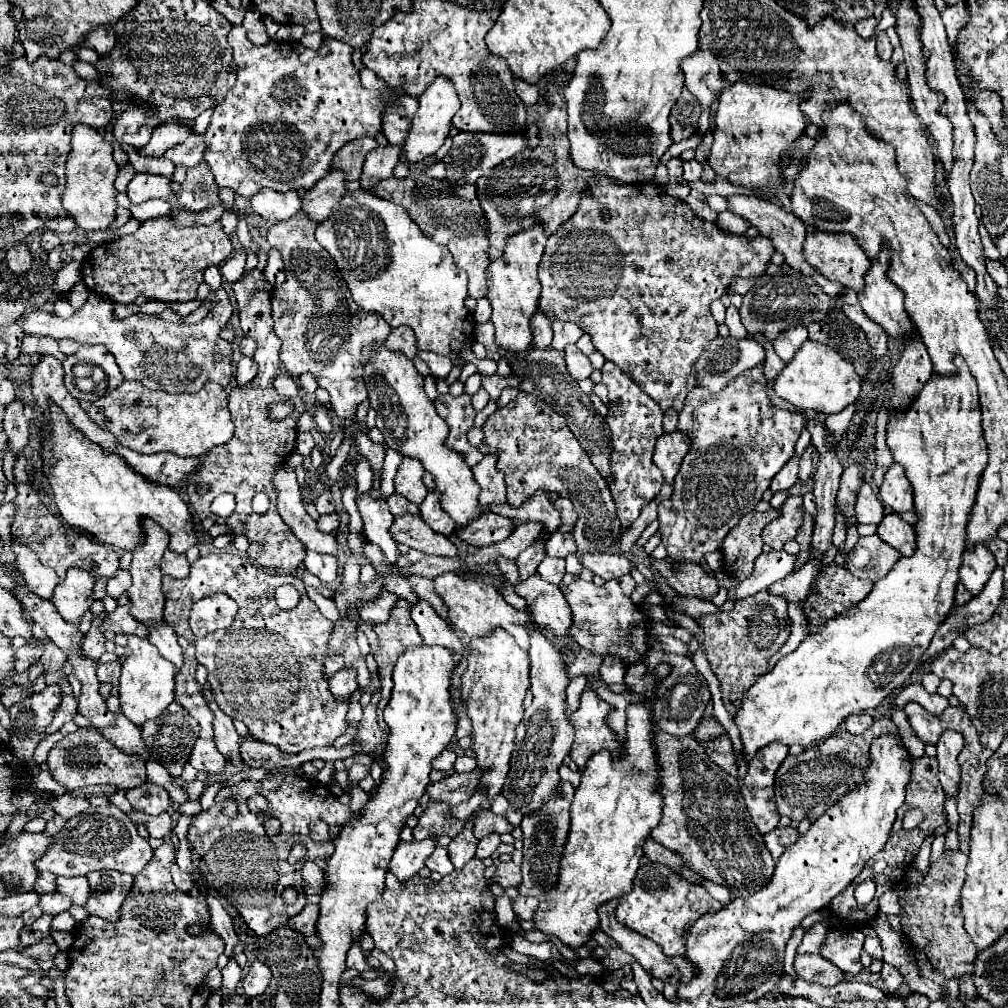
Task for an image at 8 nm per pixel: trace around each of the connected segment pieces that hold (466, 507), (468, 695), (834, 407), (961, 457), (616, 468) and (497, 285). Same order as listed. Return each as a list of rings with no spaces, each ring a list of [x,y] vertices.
[[[375,343],[371,359],[363,367],[363,381],[367,385],[371,407],[377,411],[377,427],[385,435],[385,443],[403,455],[417,457],[435,477],[437,489],[443,493],[443,509],[457,523],[455,527],[465,527],[471,519],[479,517],[479,485],[475,485],[473,473],[463,457],[443,445],[449,427],[437,415],[433,401],[423,391],[423,375],[415,369],[413,361],[405,355],[399,355],[399,351],[387,351],[385,343]]]
[[[491,631],[487,639],[471,639],[467,655],[467,671],[463,673],[461,697],[467,703],[467,713],[473,723],[473,751],[477,765],[487,773],[481,775],[481,787],[487,787],[489,799],[481,809],[489,809],[491,801],[501,793],[505,775],[509,771],[509,759],[513,753],[515,727],[523,719],[523,699],[529,689],[529,653],[523,651],[507,631]]]
[[[805,341],[803,347],[795,353],[793,361],[787,363],[779,373],[773,389],[781,399],[793,403],[799,409],[813,409],[831,415],[857,401],[861,391],[861,377],[855,373],[855,367],[831,351],[831,347],[815,341]]]
[[[955,355],[955,367],[959,367],[959,375],[933,373],[923,385],[921,395],[917,395],[907,409],[893,411],[887,423],[887,445],[913,485],[915,511],[919,513],[919,521],[915,523],[917,549],[913,557],[899,559],[887,577],[877,581],[873,591],[861,603],[827,621],[819,635],[807,635],[791,655],[783,657],[769,673],[759,675],[755,685],[745,691],[739,711],[733,717],[741,735],[741,757],[745,763],[755,757],[755,751],[769,743],[809,747],[829,737],[851,713],[875,709],[885,697],[907,683],[939,623],[951,613],[961,555],[967,541],[967,519],[979,491],[979,475],[983,475],[983,467],[987,467],[987,443],[983,443],[983,431],[979,427],[979,395],[975,395],[975,379],[971,379],[961,355]]]
[[[607,361],[601,371],[603,371],[603,383],[609,389],[609,405],[607,405],[609,413],[605,421],[613,435],[611,437],[613,449],[609,453],[613,477],[607,483],[613,493],[621,525],[627,529],[639,517],[639,511],[661,491],[663,485],[663,473],[653,463],[655,441],[657,437],[663,435],[663,425],[661,425],[663,411],[615,363]]]
[[[541,227],[521,231],[507,241],[505,255],[497,261],[491,261],[487,269],[487,297],[493,305],[491,323],[495,325],[495,345],[509,353],[529,351],[533,345],[531,319],[539,309],[541,283],[537,279],[537,265],[543,257],[547,237]]]

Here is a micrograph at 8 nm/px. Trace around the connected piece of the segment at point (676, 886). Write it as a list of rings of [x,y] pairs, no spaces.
[[[647,863],[639,867],[629,895],[623,895],[623,899],[619,899],[615,915],[629,929],[653,939],[665,955],[673,957],[683,955],[683,939],[687,929],[695,923],[695,919],[711,911],[715,913],[719,911],[719,907],[723,907],[723,903],[713,899],[701,885],[687,883],[671,867],[663,863]]]

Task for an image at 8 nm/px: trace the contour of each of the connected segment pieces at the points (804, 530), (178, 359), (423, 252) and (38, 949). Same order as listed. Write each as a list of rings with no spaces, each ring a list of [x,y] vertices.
[[[805,513],[805,523],[803,523],[803,527],[799,529],[799,533],[797,533],[797,541],[799,541],[799,545],[801,545],[801,553],[799,553],[797,567],[801,567],[801,565],[807,561],[807,549],[809,549],[809,545],[811,545],[811,535],[813,535],[811,531],[813,531],[813,523],[811,523],[809,513]]]
[[[220,287],[215,291],[216,307],[207,317],[195,325],[173,325],[161,319],[159,315],[133,313],[129,317],[119,319],[111,309],[111,301],[99,297],[95,293],[89,295],[85,305],[77,309],[71,317],[63,319],[55,313],[47,311],[31,311],[15,319],[15,323],[23,329],[25,335],[53,337],[63,339],[71,337],[81,345],[97,345],[103,343],[113,355],[125,379],[137,381],[147,389],[159,389],[169,393],[197,393],[207,381],[217,381],[221,387],[229,387],[233,379],[233,343],[221,339],[219,331],[232,316],[233,307],[228,294]]]
[[[365,189],[347,191],[335,209],[335,215],[331,215],[331,219],[325,219],[317,227],[315,235],[319,239],[319,245],[335,259],[353,301],[363,311],[379,313],[391,327],[409,325],[415,331],[419,349],[449,355],[455,365],[465,365],[467,361],[475,365],[479,363],[473,353],[461,353],[463,341],[474,335],[475,329],[472,314],[463,303],[467,297],[467,273],[455,265],[451,253],[443,245],[431,241],[417,227],[417,223],[403,207],[379,199],[379,195],[371,195],[371,191]]]
[[[43,941],[31,945],[29,947],[24,948],[21,953],[31,959],[37,959],[39,956],[47,955],[49,957],[54,957],[57,955],[57,945],[56,944],[48,944]]]

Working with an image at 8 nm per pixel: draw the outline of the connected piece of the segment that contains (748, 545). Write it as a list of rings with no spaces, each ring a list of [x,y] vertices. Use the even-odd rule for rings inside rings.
[[[779,510],[764,513],[751,511],[741,519],[739,527],[733,527],[723,541],[723,569],[731,575],[731,565],[753,565],[755,557],[762,553],[761,532],[769,521],[779,517]]]

